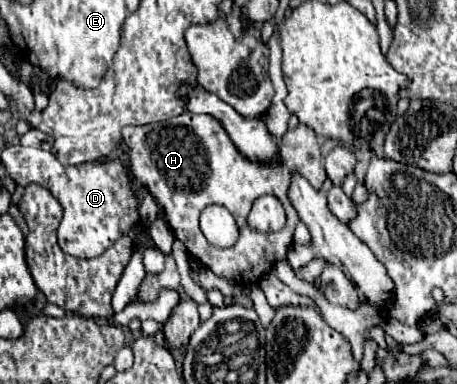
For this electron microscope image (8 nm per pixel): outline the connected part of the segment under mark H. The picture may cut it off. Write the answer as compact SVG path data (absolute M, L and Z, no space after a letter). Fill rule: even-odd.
M183 111L179 117L163 123L125 127L123 141L129 147L133 177L139 179L149 189L153 199L163 205L167 223L171 225L175 237L187 247L189 255L209 267L215 275L239 285L261 281L277 261L287 259L287 251L293 245L293 231L299 223L299 215L287 197L291 177L299 173L315 189L321 189L327 179L315 131L307 125L299 125L283 135L277 147L277 157L271 163L243 157L215 117L193 115L189 111ZM261 195L275 195L287 211L287 225L279 233L257 233L247 225L247 213L251 211L253 201ZM207 205L227 207L227 211L235 217L239 225L239 239L233 247L215 247L201 233L199 215Z

